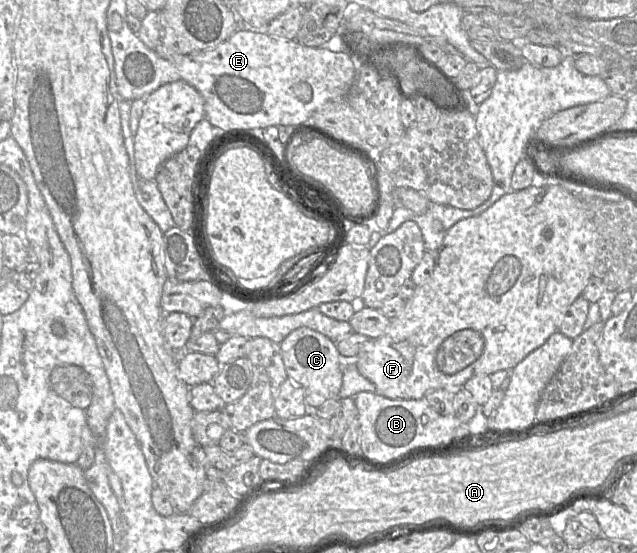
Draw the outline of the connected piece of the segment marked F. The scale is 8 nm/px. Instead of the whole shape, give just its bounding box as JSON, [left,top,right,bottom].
[355,184,597,400]

